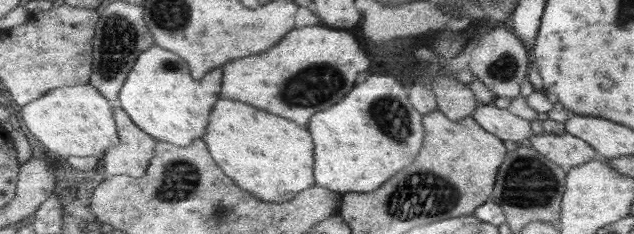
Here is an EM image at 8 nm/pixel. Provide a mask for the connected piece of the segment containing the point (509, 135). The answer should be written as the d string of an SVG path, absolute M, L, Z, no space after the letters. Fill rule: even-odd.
M494 104L479 105L471 116L473 119L479 122L479 125L484 129L487 129L489 133L495 134L500 140L512 141L519 143L523 139L529 140L532 138L533 133L531 123L526 119L518 117L514 113L507 109L498 109Z

